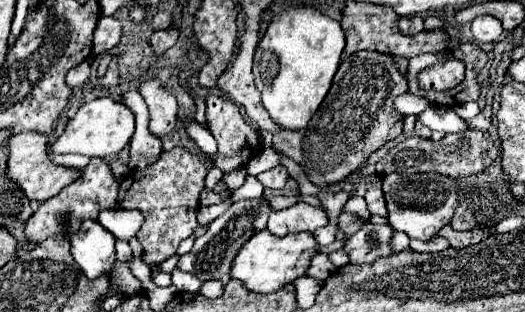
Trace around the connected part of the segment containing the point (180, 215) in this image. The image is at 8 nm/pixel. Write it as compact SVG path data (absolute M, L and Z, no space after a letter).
M175 147L163 151L159 161L145 171L129 171L119 185L119 205L123 209L139 209L145 215L145 223L139 231L139 243L143 247L143 261L161 263L173 253L183 239L187 239L197 227L199 195L203 191L203 181L207 175L207 163L187 151L185 147Z

